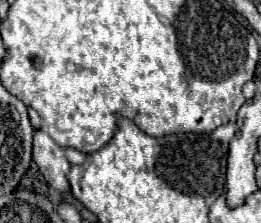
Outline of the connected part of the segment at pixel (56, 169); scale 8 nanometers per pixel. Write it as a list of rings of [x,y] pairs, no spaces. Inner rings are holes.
[[[43,130],[33,132],[33,160],[39,166],[45,180],[49,182],[49,186],[57,188],[59,192],[69,188],[67,174],[71,164],[67,162],[63,148],[57,146],[53,138]]]

